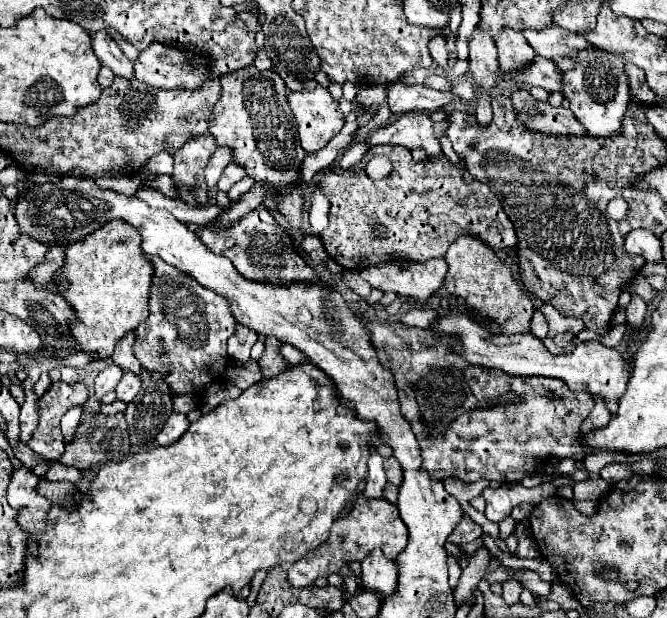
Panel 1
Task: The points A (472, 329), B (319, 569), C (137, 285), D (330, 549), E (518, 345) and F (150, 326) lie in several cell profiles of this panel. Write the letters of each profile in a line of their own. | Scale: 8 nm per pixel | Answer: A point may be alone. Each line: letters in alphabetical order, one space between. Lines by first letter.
A E
B D
C
F

